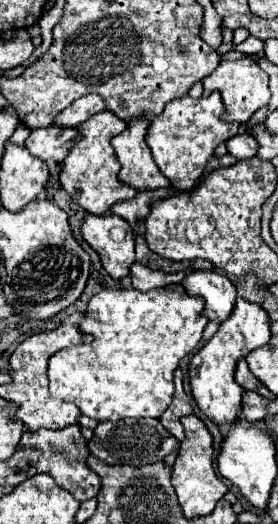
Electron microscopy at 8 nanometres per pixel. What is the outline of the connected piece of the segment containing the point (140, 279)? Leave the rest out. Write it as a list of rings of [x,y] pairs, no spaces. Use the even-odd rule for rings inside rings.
[[[133,263],[131,269],[131,283],[137,291],[151,291],[151,289],[161,289],[173,283],[183,283],[183,279],[189,275],[191,271],[179,271],[179,273],[163,273],[163,271],[151,271],[147,265],[143,263]]]

